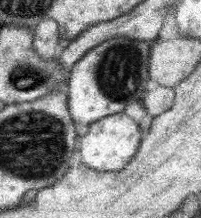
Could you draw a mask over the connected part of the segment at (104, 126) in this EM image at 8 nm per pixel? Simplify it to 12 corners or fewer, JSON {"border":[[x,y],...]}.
{"border":[[124,112],[92,123],[78,139],[81,163],[120,171],[144,131]]}

